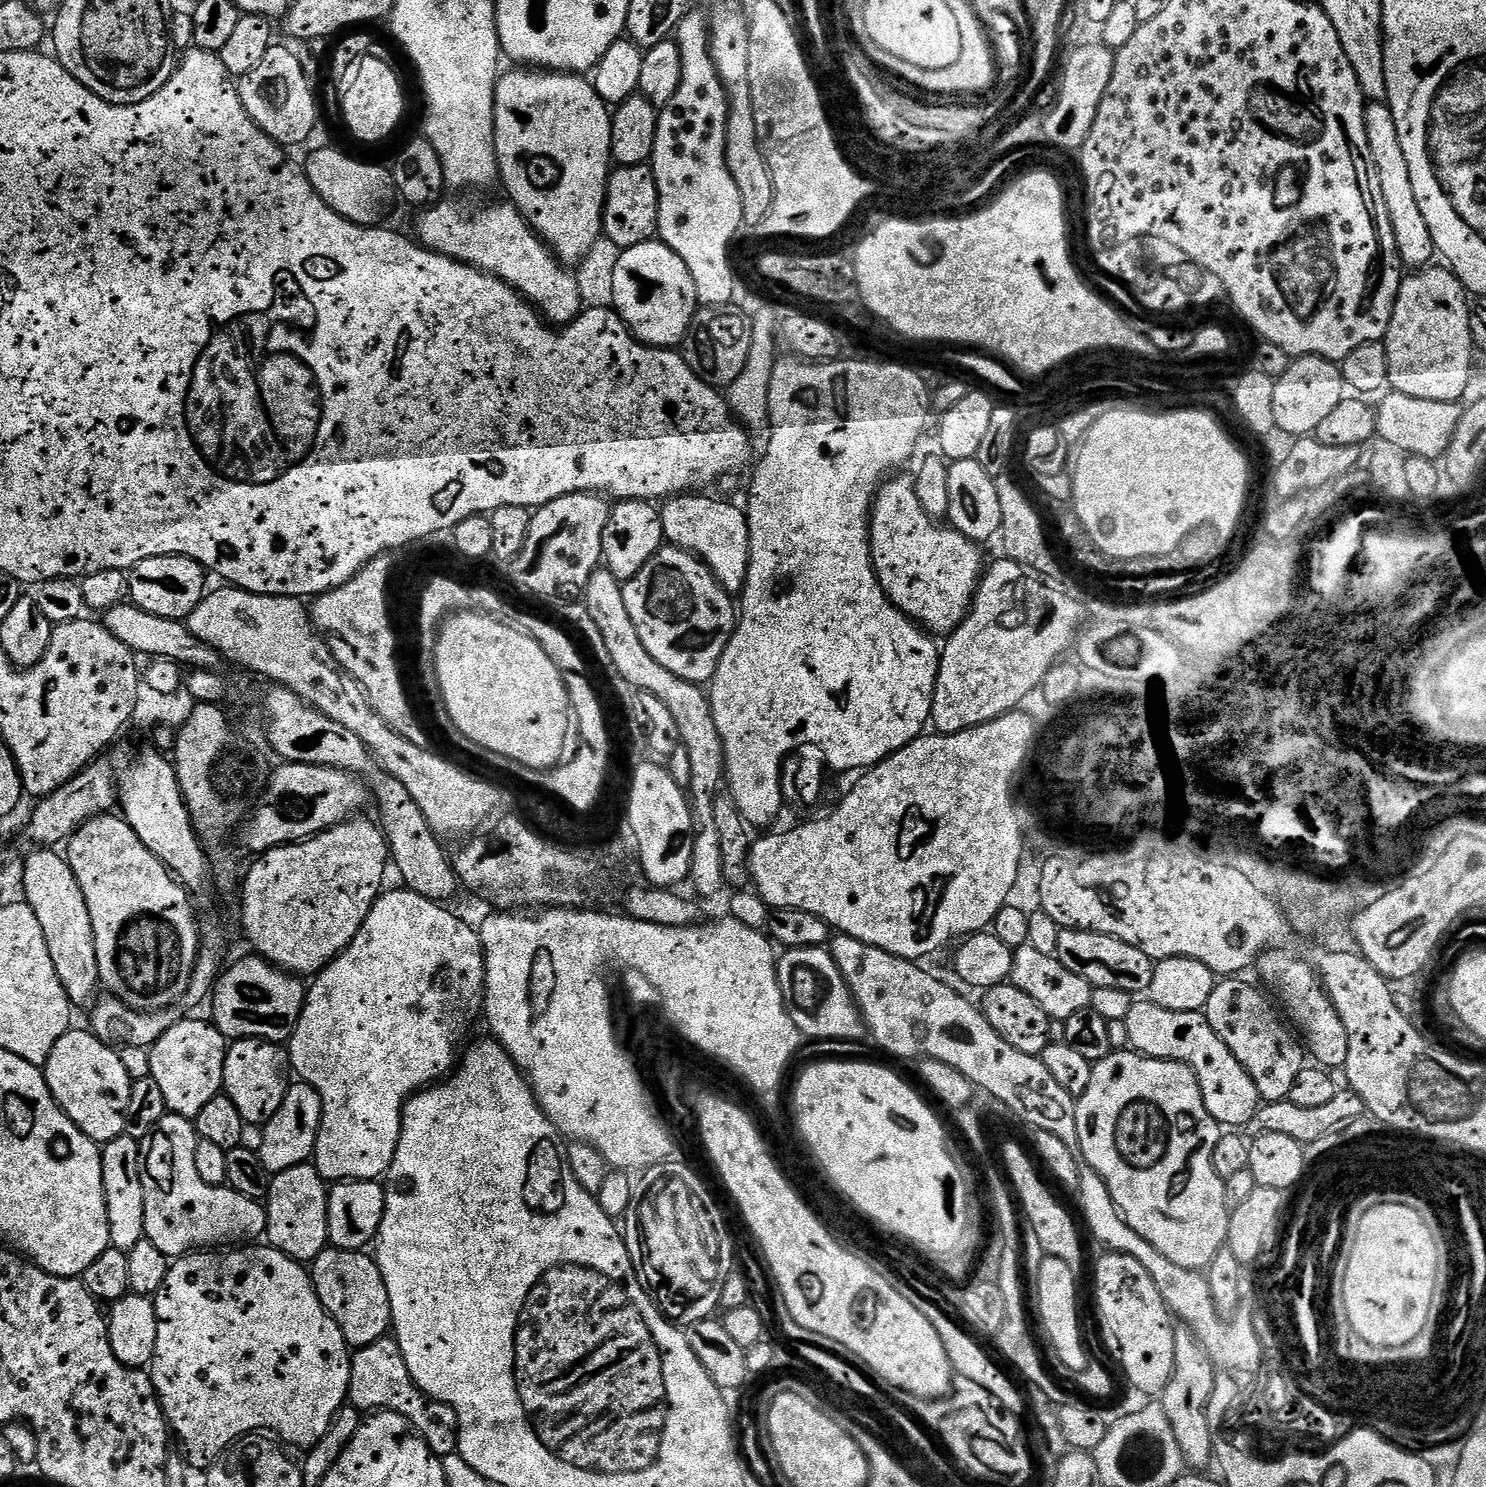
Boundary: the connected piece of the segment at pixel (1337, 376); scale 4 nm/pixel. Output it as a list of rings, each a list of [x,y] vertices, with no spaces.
[[[1301,356],[1274,381],[1274,422],[1289,438],[1311,437],[1316,427],[1346,399],[1343,367],[1321,356]]]

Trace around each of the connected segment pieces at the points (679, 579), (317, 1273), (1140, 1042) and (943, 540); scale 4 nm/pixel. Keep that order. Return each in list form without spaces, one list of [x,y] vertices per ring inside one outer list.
[[[664,546],[652,555],[642,570],[638,570],[638,574],[634,574],[634,578],[623,581],[622,587],[630,622],[634,622],[634,630],[638,630],[638,638],[642,638],[642,646],[646,646],[650,658],[686,682],[707,685],[718,670],[718,662],[736,631],[738,619],[733,597],[718,583],[715,574],[691,552]]]
[[[331,1246],[323,1248],[318,1258],[311,1261],[310,1275],[322,1306],[328,1316],[338,1322],[338,1330],[342,1330],[349,1349],[365,1348],[370,1346],[370,1342],[378,1342],[389,1335],[392,1327],[390,1294],[386,1294],[382,1270],[367,1251],[351,1252]]]
[[[1144,998],[1141,1002],[1133,1003],[1130,1014],[1128,1015],[1128,1033],[1130,1034],[1130,1045],[1141,1056],[1152,1056],[1155,1060],[1176,1060],[1179,1064],[1187,1064],[1192,1073],[1196,1076],[1196,1081],[1200,1083],[1200,1089],[1206,1102],[1206,1110],[1225,1129],[1240,1128],[1243,1129],[1254,1118],[1254,1114],[1260,1109],[1262,1103],[1258,1094],[1258,1086],[1254,1086],[1254,1078],[1234,1058],[1230,1046],[1218,1038],[1218,1034],[1210,1026],[1207,1015],[1204,1012],[1175,1012],[1166,1010],[1162,1006],[1153,1004],[1151,999]]]
[[[896,474],[884,481],[880,485],[873,501],[872,514],[868,525],[868,539],[872,544],[872,565],[876,571],[878,582],[882,586],[882,590],[888,595],[888,601],[892,603],[899,612],[904,613],[909,620],[915,620],[923,631],[931,634],[936,638],[947,638],[952,635],[952,631],[958,627],[961,622],[967,618],[972,606],[972,598],[976,595],[976,586],[982,579],[982,564],[980,568],[980,548],[981,545],[977,541],[966,538],[961,532],[956,531],[951,526],[945,526],[943,523],[937,522],[926,514],[926,510],[922,510],[922,506],[918,502],[918,493],[911,475],[900,476],[904,474]]]

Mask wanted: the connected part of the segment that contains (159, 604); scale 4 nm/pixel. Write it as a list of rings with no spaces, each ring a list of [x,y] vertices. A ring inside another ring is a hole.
[[[155,556],[138,562],[127,573],[127,595],[131,603],[158,618],[187,621],[188,616],[204,601],[206,569],[189,556]]]

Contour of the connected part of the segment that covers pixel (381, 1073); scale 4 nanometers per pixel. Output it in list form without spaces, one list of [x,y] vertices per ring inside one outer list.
[[[397,886],[393,892],[387,892],[377,896],[366,922],[362,922],[348,949],[341,956],[335,956],[311,981],[312,988],[310,984],[304,997],[300,1020],[296,1023],[291,1040],[286,1044],[291,1071],[300,1075],[297,1077],[303,1083],[309,1084],[320,1095],[322,1102],[322,1118],[320,1133],[316,1139],[314,1163],[325,1182],[380,1180],[387,1173],[394,1158],[394,1150],[398,1150],[404,1104],[417,1092],[443,1081],[455,1069],[458,1053],[465,1043],[464,1035],[468,1032],[468,1024],[474,1023],[476,1016],[478,1020],[484,1006],[484,947],[479,931],[473,925],[471,928],[466,921],[459,920],[454,913],[447,912],[443,903],[422,898],[422,894],[411,892],[408,888]]]

